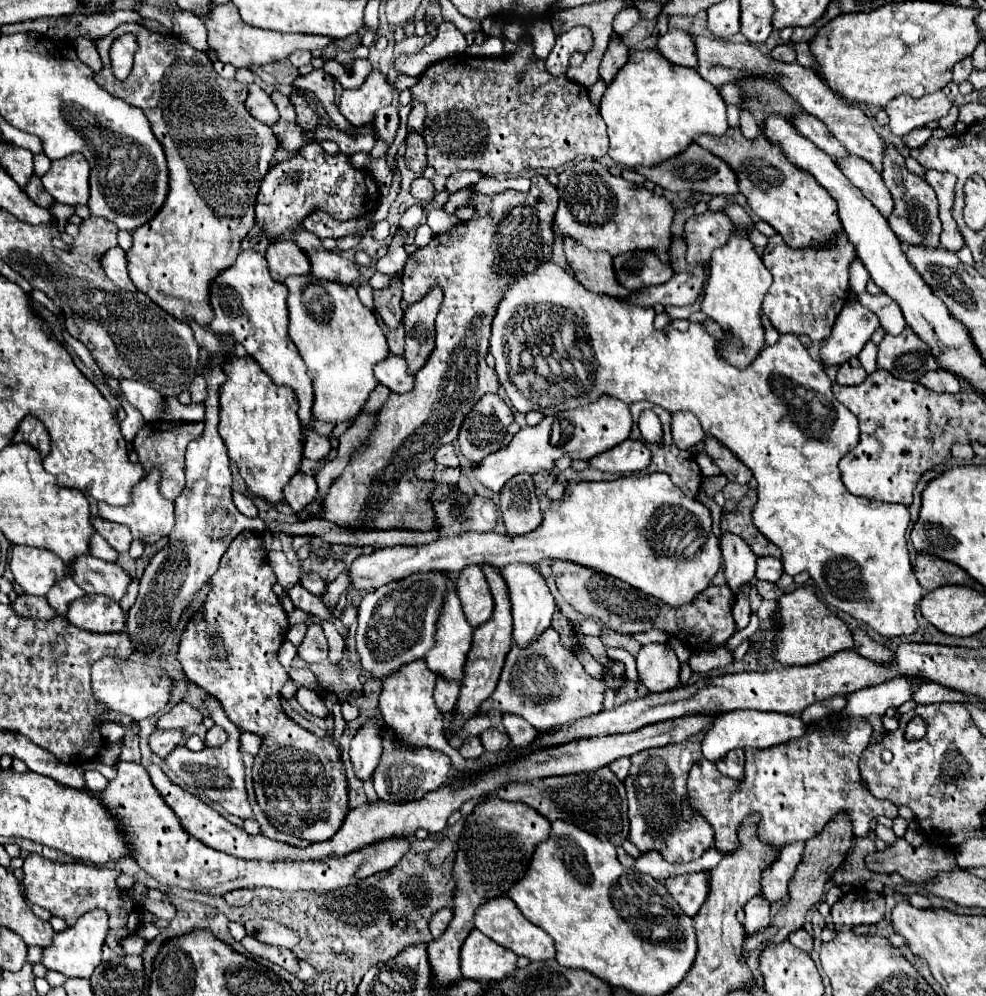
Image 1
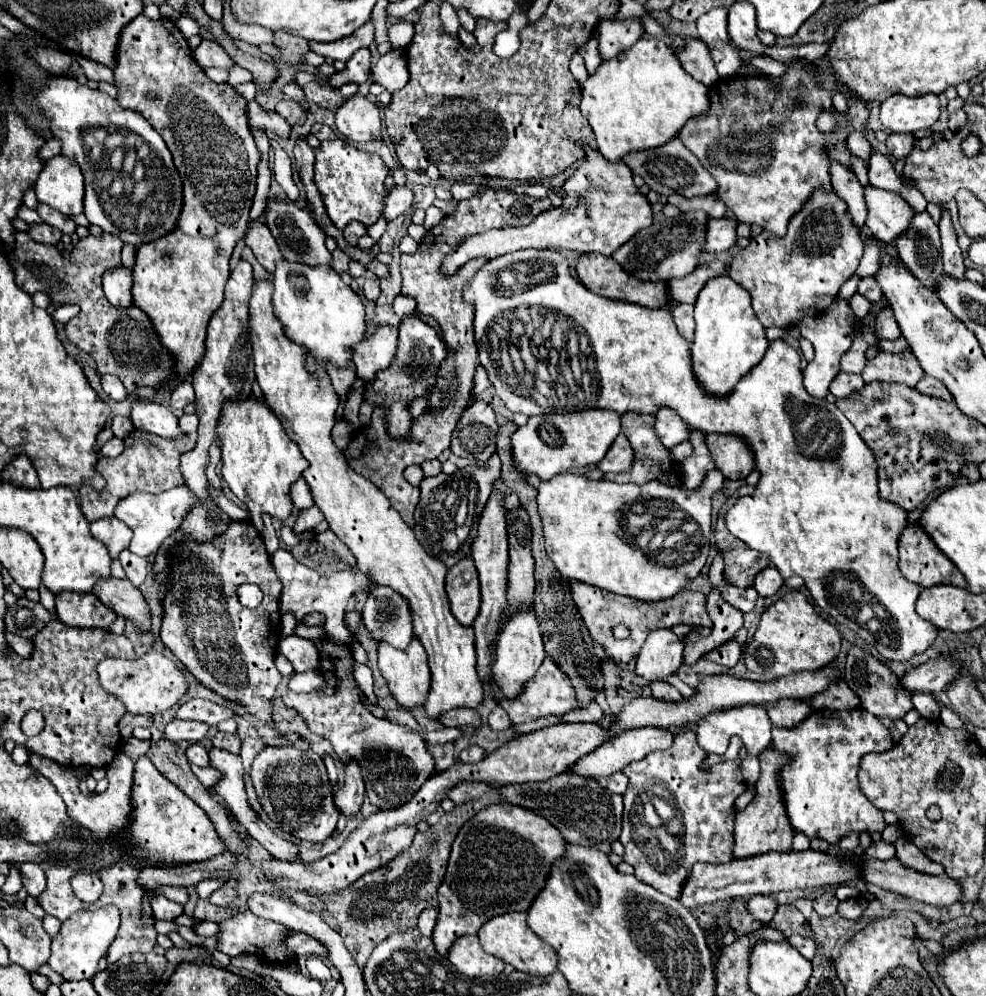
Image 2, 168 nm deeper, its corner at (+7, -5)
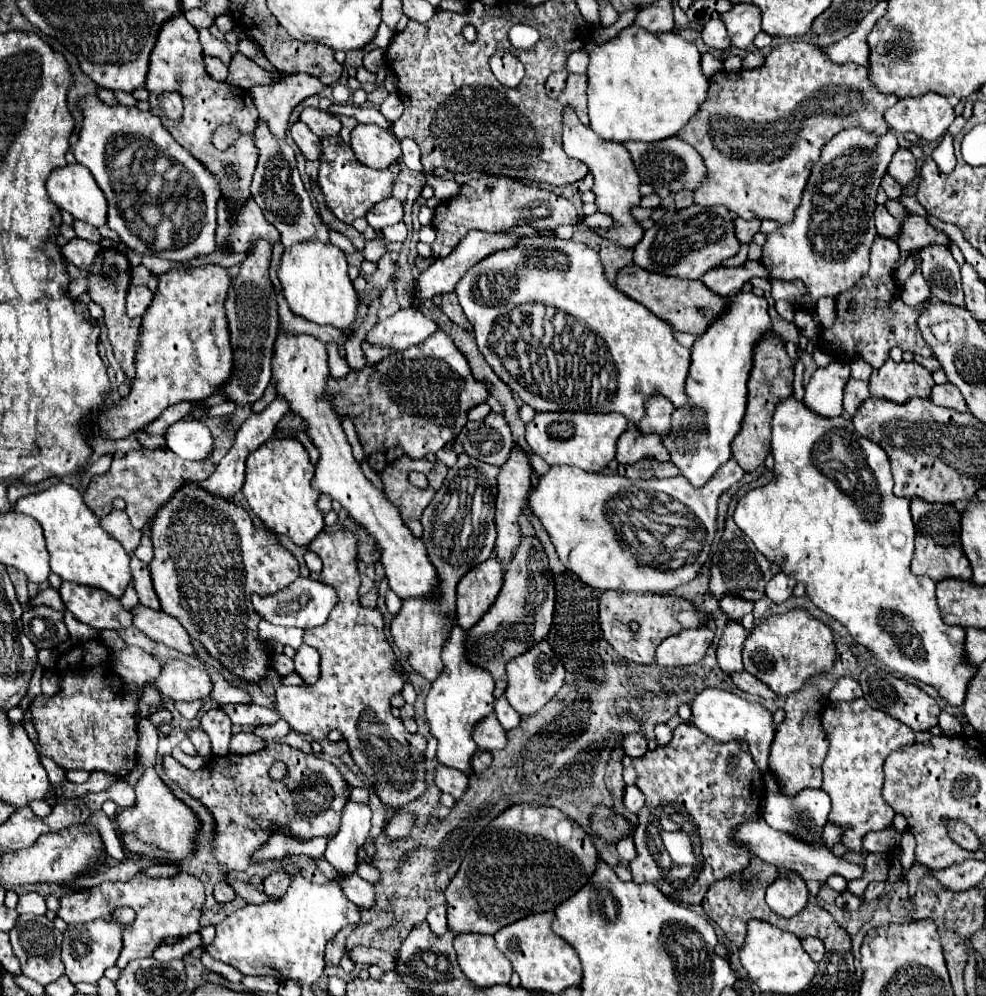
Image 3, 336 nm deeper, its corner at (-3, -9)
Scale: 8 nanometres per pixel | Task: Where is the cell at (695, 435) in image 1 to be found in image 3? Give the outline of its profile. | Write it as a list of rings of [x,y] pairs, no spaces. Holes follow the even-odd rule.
[[[655,395],[647,401],[647,415],[637,423],[643,433],[657,433],[659,437],[667,437],[671,433],[671,415],[673,403],[667,397]]]

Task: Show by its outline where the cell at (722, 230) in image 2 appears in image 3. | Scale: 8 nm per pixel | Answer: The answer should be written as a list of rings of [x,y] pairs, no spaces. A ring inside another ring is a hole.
[[[735,219],[735,237],[739,239],[739,243],[751,243],[751,237],[759,231],[759,221],[745,221],[745,219]]]

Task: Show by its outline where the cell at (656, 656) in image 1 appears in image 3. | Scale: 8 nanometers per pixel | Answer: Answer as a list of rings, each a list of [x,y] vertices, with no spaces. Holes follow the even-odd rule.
[[[709,627],[681,631],[659,643],[655,653],[655,663],[659,667],[695,665],[705,657],[711,643],[713,643],[713,631]]]

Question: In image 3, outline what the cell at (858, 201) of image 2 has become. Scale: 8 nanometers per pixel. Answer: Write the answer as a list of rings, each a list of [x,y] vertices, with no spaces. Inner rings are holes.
[[[883,205],[875,207],[875,227],[881,237],[895,237],[899,233],[899,219],[895,219]]]

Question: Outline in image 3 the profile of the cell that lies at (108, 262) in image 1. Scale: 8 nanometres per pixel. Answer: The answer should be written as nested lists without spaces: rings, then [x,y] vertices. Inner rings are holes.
[[[131,285],[129,293],[127,293],[127,315],[129,317],[141,317],[145,313],[147,305],[151,303],[151,299],[153,299],[153,291],[149,287]]]

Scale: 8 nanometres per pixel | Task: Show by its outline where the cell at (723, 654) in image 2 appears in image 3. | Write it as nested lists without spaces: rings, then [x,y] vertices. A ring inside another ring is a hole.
[[[745,671],[731,673],[731,679],[739,689],[743,689],[743,691],[747,691],[751,695],[759,695],[759,697],[765,697],[765,699],[775,697],[775,693],[767,685],[763,685],[759,679],[755,679],[751,673],[745,673]]]

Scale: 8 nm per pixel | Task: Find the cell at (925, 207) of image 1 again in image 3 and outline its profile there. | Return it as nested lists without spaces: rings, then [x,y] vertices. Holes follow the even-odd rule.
[[[927,245],[919,253],[923,277],[931,289],[931,295],[943,303],[963,305],[963,289],[959,263],[951,257],[947,245]]]

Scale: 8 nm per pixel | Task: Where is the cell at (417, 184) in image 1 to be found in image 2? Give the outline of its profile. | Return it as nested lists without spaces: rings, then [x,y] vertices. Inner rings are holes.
[[[407,185],[393,187],[389,191],[389,197],[387,197],[387,203],[385,203],[385,209],[383,209],[383,217],[387,221],[397,219],[407,209],[411,209],[411,205],[413,205],[413,191]]]

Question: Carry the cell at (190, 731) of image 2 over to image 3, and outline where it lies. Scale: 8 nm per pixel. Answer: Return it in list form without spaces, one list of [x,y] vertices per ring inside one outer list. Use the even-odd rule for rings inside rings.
[[[209,709],[201,717],[199,727],[209,735],[213,753],[225,757],[229,753],[229,741],[231,741],[231,719],[221,709]]]

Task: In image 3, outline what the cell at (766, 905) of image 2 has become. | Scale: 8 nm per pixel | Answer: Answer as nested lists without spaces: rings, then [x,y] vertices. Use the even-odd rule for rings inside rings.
[[[779,875],[769,887],[767,887],[767,905],[771,911],[775,911],[779,917],[793,917],[807,905],[807,885],[803,879],[787,879]]]

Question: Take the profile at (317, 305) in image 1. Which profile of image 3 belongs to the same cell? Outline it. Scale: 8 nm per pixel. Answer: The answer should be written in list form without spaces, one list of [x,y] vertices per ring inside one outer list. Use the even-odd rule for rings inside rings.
[[[297,243],[281,257],[277,277],[291,311],[317,325],[333,325],[339,331],[353,329],[357,319],[359,299],[347,275],[345,255],[335,245],[323,243]]]

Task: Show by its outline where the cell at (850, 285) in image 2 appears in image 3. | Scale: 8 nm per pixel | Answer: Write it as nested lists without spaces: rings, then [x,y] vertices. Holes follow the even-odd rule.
[[[907,213],[901,219],[901,231],[895,237],[895,243],[899,245],[901,254],[896,264],[897,268],[899,268],[905,262],[907,253],[917,251],[919,247],[925,247],[927,243],[943,243],[943,245],[947,245],[949,243],[949,237],[943,235],[941,231],[935,231],[927,223],[925,217],[921,217],[917,213]]]

